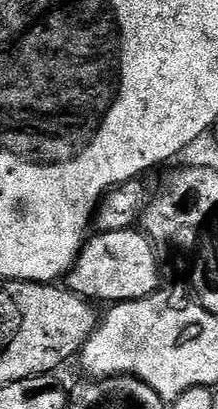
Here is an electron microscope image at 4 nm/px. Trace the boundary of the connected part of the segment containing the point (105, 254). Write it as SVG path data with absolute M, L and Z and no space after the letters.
M135 228L96 233L85 240L76 262L68 270L67 288L93 303L137 301L161 288L160 265L156 256L158 253L151 240Z

